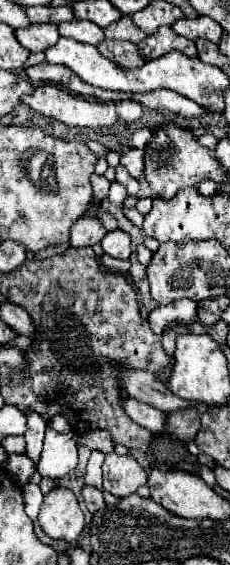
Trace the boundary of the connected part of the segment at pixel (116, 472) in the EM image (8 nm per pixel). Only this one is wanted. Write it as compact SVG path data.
M115 452L107 454L103 462L105 492L125 498L143 484L147 484L147 472L139 466L139 462L133 456L117 456Z

